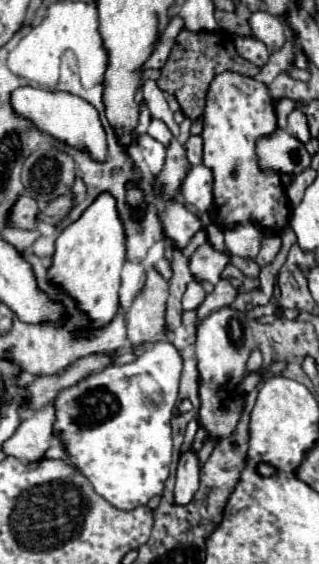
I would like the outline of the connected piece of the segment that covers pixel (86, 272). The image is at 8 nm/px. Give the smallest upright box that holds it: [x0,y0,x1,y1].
[48,192,126,328]

